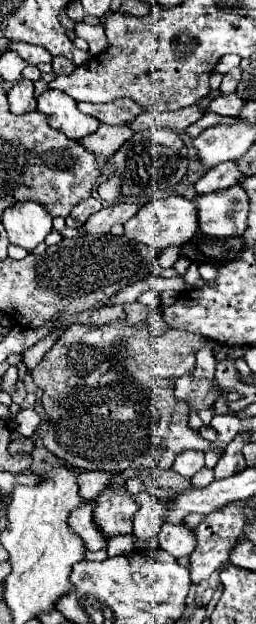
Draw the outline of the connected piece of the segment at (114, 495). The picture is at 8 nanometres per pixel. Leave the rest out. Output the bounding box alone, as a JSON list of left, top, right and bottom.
[95,478,139,538]

